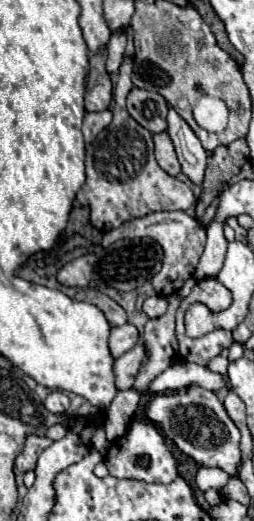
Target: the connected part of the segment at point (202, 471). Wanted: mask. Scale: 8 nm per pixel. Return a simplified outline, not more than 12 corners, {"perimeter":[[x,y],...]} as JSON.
{"perimeter":[[199,467],[197,487],[221,489],[231,475],[219,467]]}

